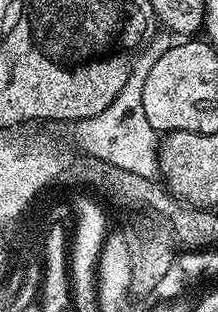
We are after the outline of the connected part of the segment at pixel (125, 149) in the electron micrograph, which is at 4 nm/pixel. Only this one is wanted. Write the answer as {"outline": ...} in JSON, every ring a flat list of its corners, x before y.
{"outline":[[165,30,159,32,157,37,154,35,140,49,139,55,134,59,131,74,123,90,119,90,115,102,111,102,111,106,107,106,103,114,95,114,95,118,78,120,72,125,73,136,84,155,102,159,147,179,154,179,159,172,157,167,159,133,151,126,151,122,147,122,147,113,143,110,143,82,147,82,151,66,155,66,155,62,159,62,159,58,163,58,163,54,175,43,174,37,169,32]]}

